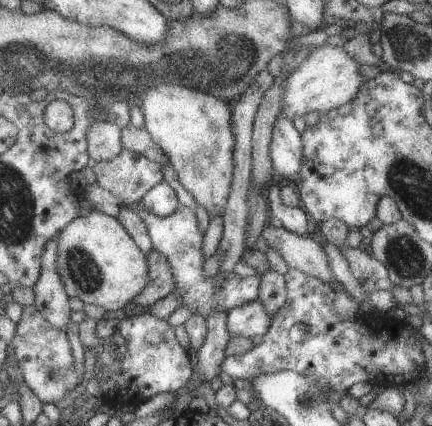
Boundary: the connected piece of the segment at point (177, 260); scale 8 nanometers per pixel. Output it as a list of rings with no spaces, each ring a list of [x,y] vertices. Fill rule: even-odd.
[[[120,203],[120,206],[128,206],[136,210],[136,213],[142,218],[153,248],[166,258],[167,264],[170,266],[175,281],[174,291],[184,293],[182,300],[181,296],[177,297],[180,306],[186,306],[192,314],[198,314],[205,319],[213,311],[228,311],[258,297],[258,275],[241,277],[234,273],[230,276],[217,273],[208,278],[202,275],[202,263],[204,263],[201,250],[203,233],[198,231],[196,217],[190,208],[178,203],[170,215],[160,217],[146,211],[139,203]]]

